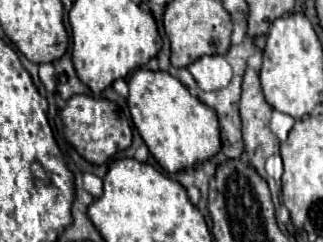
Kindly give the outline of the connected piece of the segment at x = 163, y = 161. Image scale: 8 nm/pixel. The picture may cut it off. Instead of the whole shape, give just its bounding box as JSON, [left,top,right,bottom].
[128,69,222,173]

